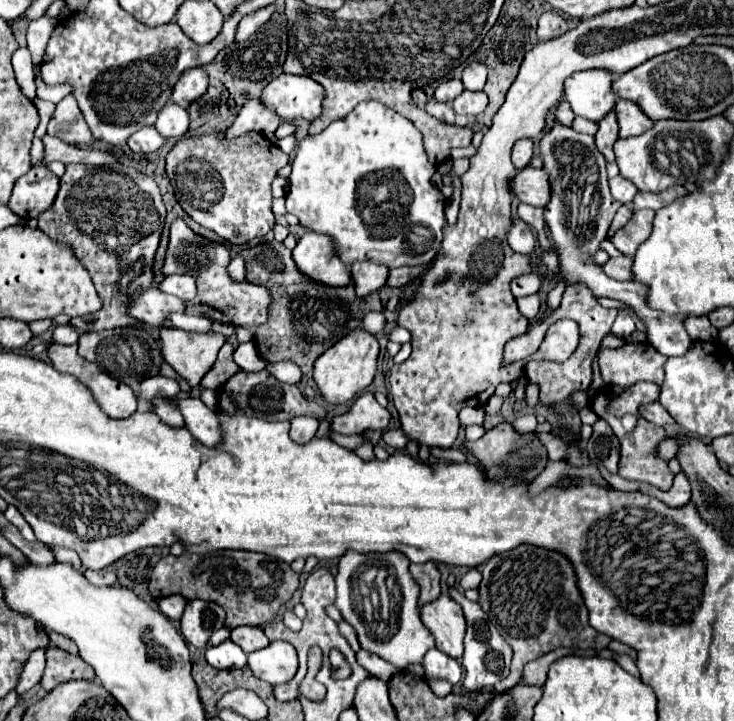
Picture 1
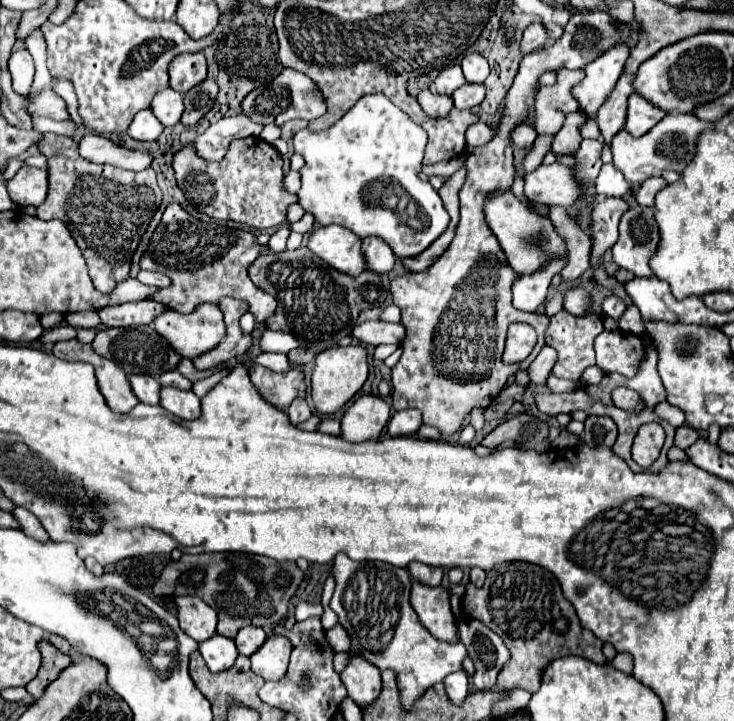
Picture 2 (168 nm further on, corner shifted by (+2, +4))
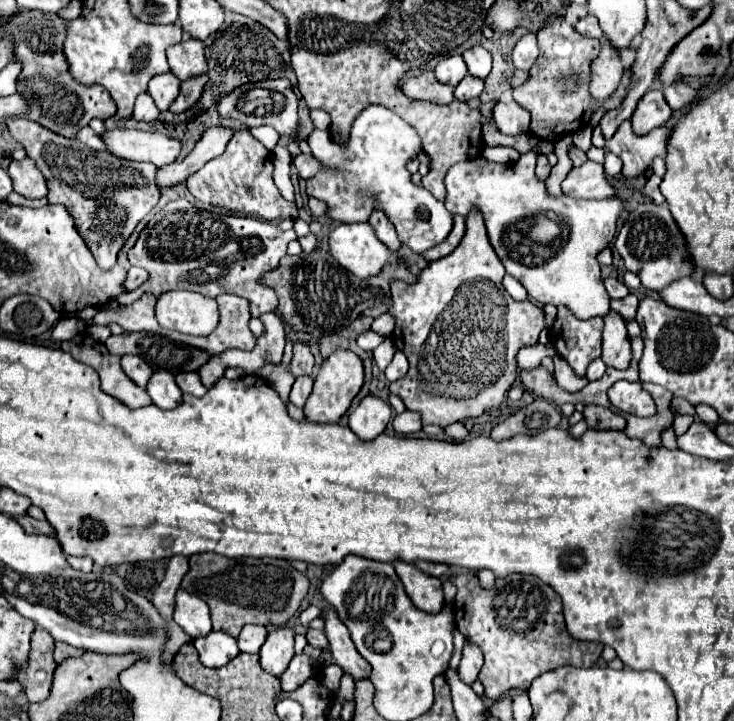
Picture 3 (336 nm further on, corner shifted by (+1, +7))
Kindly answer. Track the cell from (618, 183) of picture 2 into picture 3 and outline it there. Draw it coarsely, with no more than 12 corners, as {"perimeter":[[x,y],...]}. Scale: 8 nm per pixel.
{"perimeter":[[605,149],[605,173],[609,177],[621,173],[621,159]]}

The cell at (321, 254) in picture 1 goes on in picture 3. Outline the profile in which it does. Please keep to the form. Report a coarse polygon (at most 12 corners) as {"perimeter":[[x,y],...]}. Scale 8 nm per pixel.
{"perimeter":[[369,223],[337,225],[329,247],[359,279],[379,275],[393,259]]}

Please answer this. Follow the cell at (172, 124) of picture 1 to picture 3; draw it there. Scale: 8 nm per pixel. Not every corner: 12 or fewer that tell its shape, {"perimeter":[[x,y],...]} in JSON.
{"perimeter":[[171,73],[155,75],[147,93],[161,111],[179,95],[181,81]]}

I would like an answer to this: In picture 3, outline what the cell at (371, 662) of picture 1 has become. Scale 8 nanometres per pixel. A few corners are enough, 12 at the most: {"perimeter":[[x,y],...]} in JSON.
{"perimeter":[[335,663],[323,667],[325,687],[337,695],[343,671]]}

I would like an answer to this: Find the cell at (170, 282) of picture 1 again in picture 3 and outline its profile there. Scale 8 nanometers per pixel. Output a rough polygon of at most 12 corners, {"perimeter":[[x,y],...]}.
{"perimeter":[[131,267],[127,273],[125,291],[137,289],[145,279],[147,271]]}

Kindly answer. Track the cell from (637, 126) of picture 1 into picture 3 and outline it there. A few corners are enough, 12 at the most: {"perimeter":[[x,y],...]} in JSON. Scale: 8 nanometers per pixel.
{"perimeter":[[651,89],[631,117],[633,131],[647,135],[673,111],[663,91]]}

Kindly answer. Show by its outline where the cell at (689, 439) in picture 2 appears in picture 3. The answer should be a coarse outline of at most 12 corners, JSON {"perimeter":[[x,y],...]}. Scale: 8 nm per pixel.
{"perimeter":[[675,415],[673,429],[683,435],[693,423],[693,415]]}

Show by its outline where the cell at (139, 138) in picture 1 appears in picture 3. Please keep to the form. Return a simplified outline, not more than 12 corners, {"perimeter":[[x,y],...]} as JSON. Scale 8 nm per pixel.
{"perimeter":[[149,93],[135,101],[133,117],[153,121],[159,115]]}

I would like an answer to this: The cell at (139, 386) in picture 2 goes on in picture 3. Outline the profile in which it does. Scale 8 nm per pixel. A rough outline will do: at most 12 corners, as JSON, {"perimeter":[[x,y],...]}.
{"perimeter":[[137,355],[121,357],[121,367],[139,387],[153,373]]}

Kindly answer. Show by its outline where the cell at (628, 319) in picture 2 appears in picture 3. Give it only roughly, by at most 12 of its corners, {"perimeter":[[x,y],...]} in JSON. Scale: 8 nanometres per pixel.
{"perimeter":[[635,293],[611,299],[611,309],[633,319],[639,303]]}

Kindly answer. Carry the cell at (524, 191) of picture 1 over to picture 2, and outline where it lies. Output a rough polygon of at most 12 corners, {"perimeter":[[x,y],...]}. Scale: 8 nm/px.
{"perimeter":[[540,164],[524,176],[530,202],[570,208],[580,188],[570,168]]}

